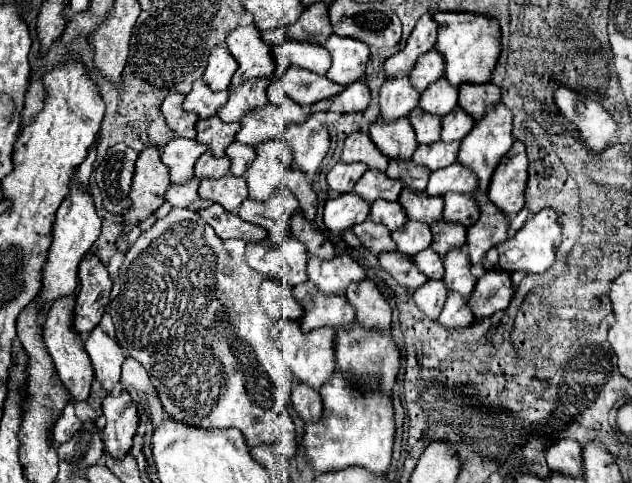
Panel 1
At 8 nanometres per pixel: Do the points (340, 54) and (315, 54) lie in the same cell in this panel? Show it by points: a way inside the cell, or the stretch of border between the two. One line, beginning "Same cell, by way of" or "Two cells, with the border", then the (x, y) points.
Two cells, with the border (325, 46), (325, 49), (329, 52), (332, 61), (330, 69), (327, 71), (326, 76)

